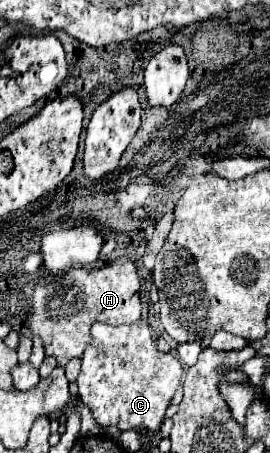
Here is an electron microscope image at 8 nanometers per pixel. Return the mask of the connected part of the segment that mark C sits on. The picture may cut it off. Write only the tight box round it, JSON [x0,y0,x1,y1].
[76,322,184,428]

